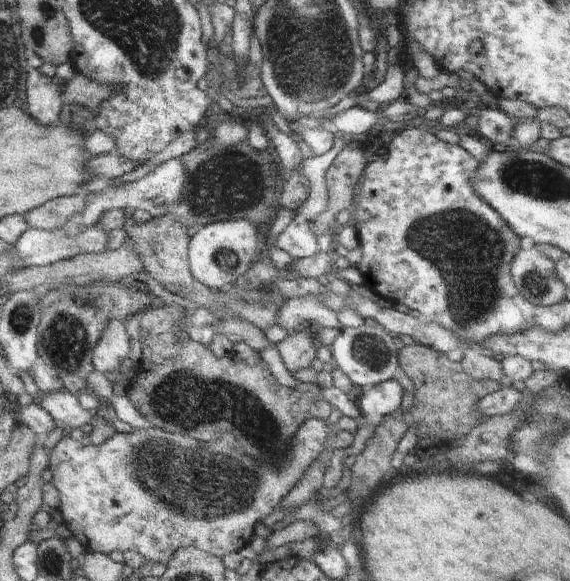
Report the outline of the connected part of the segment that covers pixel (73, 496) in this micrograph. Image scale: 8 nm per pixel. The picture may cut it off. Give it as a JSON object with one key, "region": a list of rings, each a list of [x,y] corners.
{"region":[[[310,417],[295,434],[292,441],[292,454],[288,455],[283,462],[259,462],[248,458],[242,449],[237,445],[234,448],[229,448],[225,440],[219,439],[211,443],[201,443],[193,438],[177,435],[160,430],[156,427],[148,427],[142,430],[133,430],[129,434],[116,433],[112,435],[106,442],[99,445],[84,445],[83,442],[72,439],[68,434],[59,440],[59,443],[49,451],[50,466],[48,467],[52,474],[50,483],[56,489],[58,508],[56,516],[65,520],[65,525],[72,531],[73,538],[79,540],[85,551],[101,552],[111,554],[113,551],[125,552],[125,550],[136,550],[146,558],[149,563],[161,562],[167,564],[173,553],[181,547],[196,548],[217,558],[222,558],[230,552],[237,552],[245,546],[251,544],[253,536],[255,536],[254,526],[258,522],[263,522],[263,518],[278,509],[281,499],[284,498],[291,488],[294,488],[296,483],[303,476],[305,470],[317,459],[324,450],[329,433],[336,430],[334,425],[329,424],[327,418]]]}

